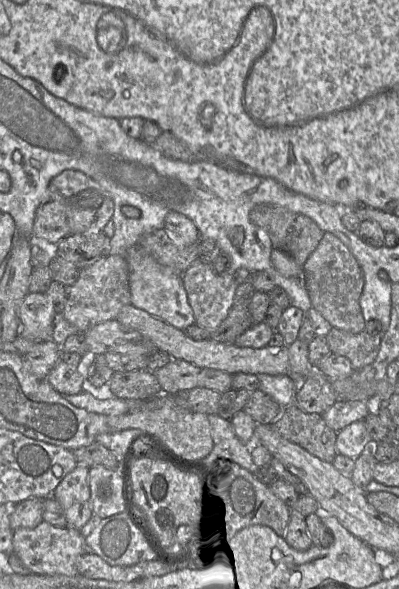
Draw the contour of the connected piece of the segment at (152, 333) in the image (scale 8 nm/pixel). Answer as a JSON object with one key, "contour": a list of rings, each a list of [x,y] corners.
{"contour":[[[132,305],[124,306],[116,317],[116,320],[124,327],[142,334],[154,344],[156,350],[167,353],[173,359],[190,362],[199,368],[216,369],[231,375],[236,373],[255,375],[290,374],[288,346],[277,350],[269,350],[268,347],[261,349],[237,347],[234,344],[221,343],[210,338],[193,340],[186,336],[183,330],[179,330]]]}

